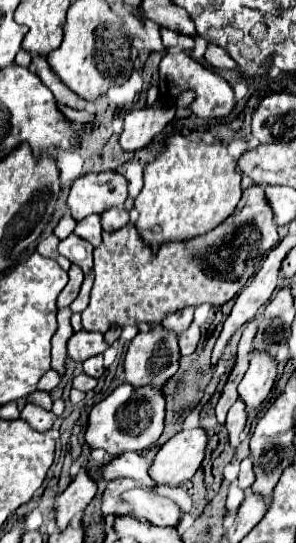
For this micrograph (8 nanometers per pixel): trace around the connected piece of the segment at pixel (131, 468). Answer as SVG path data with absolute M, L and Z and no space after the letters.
M125 453L125 455L117 455L113 457L109 463L105 463L101 467L101 477L105 481L117 479L117 477L131 477L135 481L141 481L147 487L153 487L155 483L151 481L147 469L149 469L149 461L145 461L139 453Z

